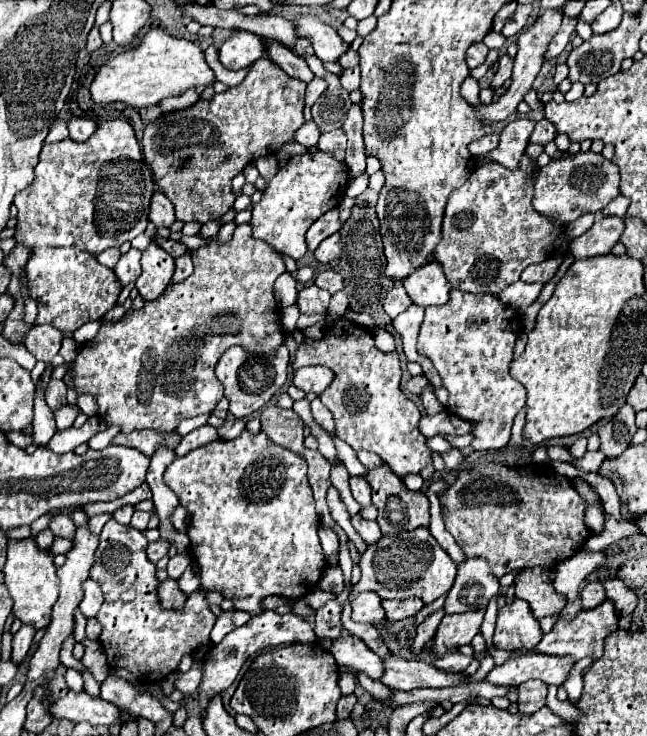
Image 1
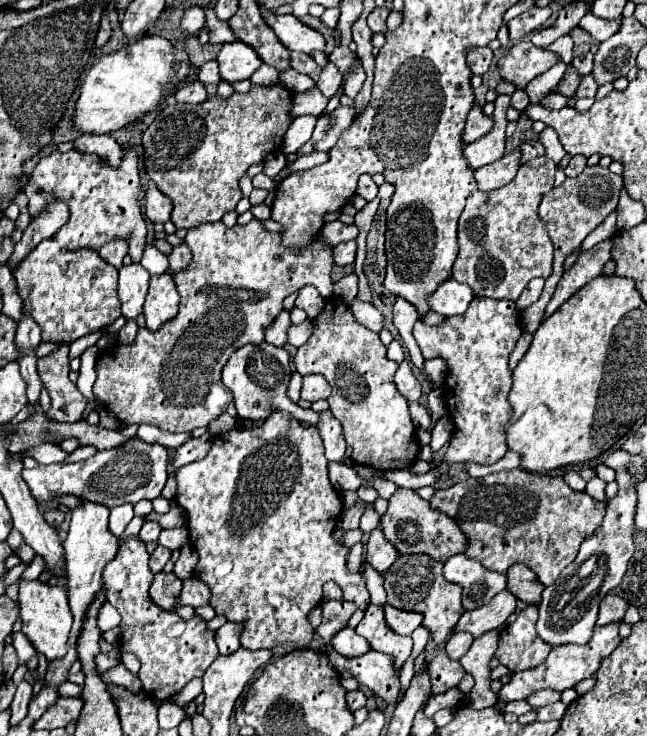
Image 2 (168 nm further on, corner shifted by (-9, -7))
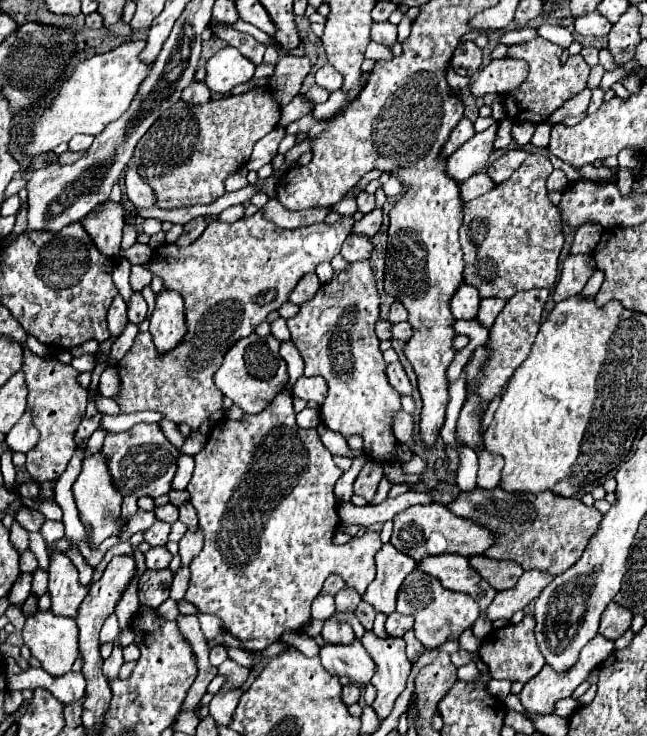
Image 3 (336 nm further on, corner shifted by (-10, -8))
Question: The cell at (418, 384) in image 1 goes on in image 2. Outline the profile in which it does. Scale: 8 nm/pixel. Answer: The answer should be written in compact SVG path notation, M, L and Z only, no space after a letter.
M402 362L396 370L396 376L394 376L394 384L398 388L398 392L402 392L402 396L408 400L408 402L416 402L420 398L420 382L414 378L408 362Z

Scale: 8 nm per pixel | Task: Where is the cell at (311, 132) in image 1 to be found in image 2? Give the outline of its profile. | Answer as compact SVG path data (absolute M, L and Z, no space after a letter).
M298 116L292 124L290 130L284 136L282 142L282 152L284 154L296 154L296 150L310 140L312 130L316 126L316 116Z

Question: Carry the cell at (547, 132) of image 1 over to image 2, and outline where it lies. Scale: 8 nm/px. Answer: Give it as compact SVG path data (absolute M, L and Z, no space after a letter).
M538 140L524 142L524 144L520 144L520 152L522 152L522 162L520 164L524 164L524 162L536 158L536 156L542 156L544 154L544 146Z

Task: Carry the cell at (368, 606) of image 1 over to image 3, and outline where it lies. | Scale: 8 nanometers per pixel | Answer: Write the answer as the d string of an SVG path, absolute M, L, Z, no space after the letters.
M365 631L359 641L375 659L377 669L371 683L377 689L377 699L373 703L373 709L377 711L379 719L385 719L391 713L395 699L405 689L405 681L411 671L411 663L405 655L405 641L401 637L381 639L373 631Z

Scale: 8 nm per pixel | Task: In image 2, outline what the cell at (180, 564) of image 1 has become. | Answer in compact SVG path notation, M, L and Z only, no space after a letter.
M184 544L180 548L180 558L176 560L176 566L174 566L174 574L180 578L180 580L186 580L194 574L194 568L198 564L198 552L194 550L194 546L190 544Z

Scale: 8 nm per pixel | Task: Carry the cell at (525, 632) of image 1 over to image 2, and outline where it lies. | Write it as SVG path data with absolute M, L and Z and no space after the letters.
M528 606L518 614L514 624L500 632L498 650L494 656L512 674L536 668L550 652L550 646L546 646L546 642L542 642L542 638L536 634L536 620L538 608Z

